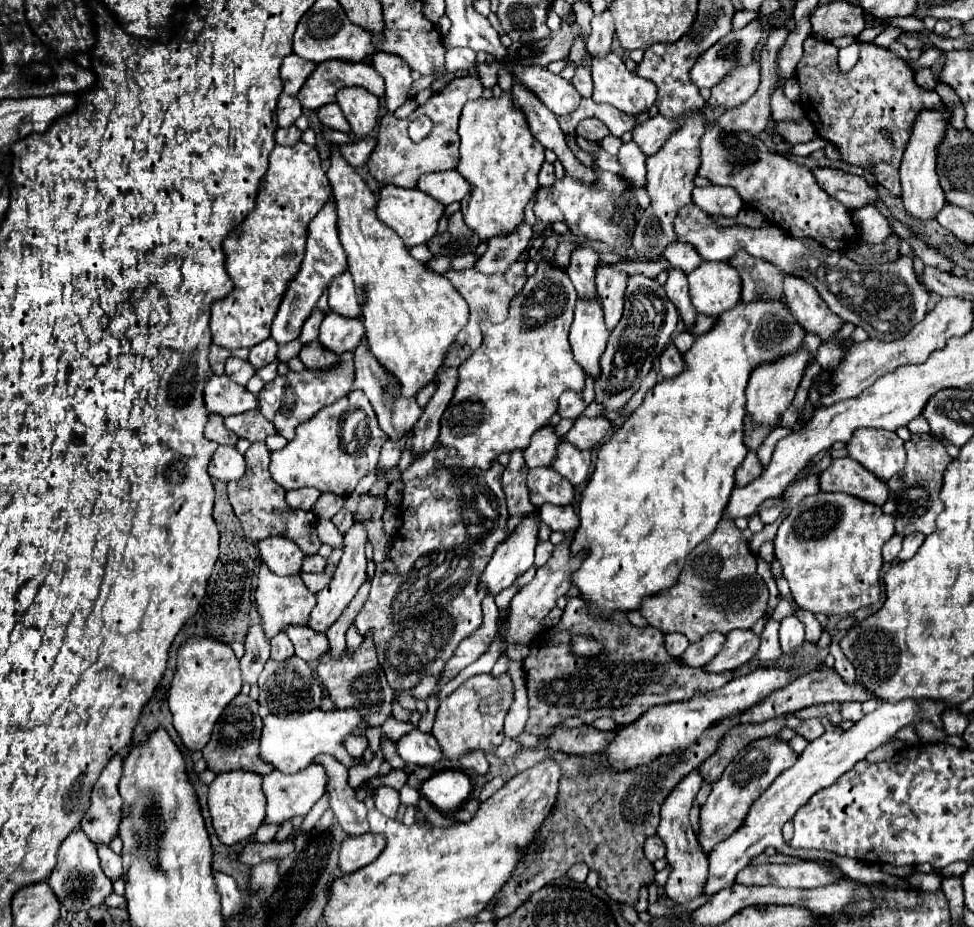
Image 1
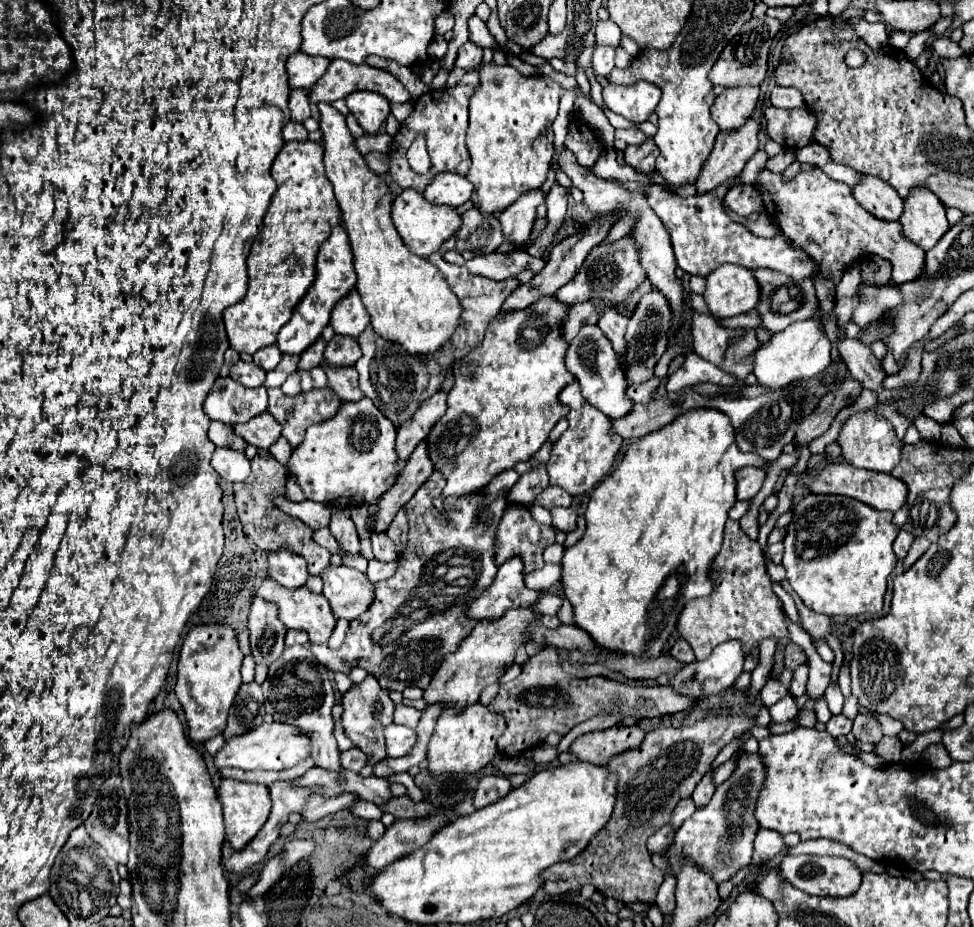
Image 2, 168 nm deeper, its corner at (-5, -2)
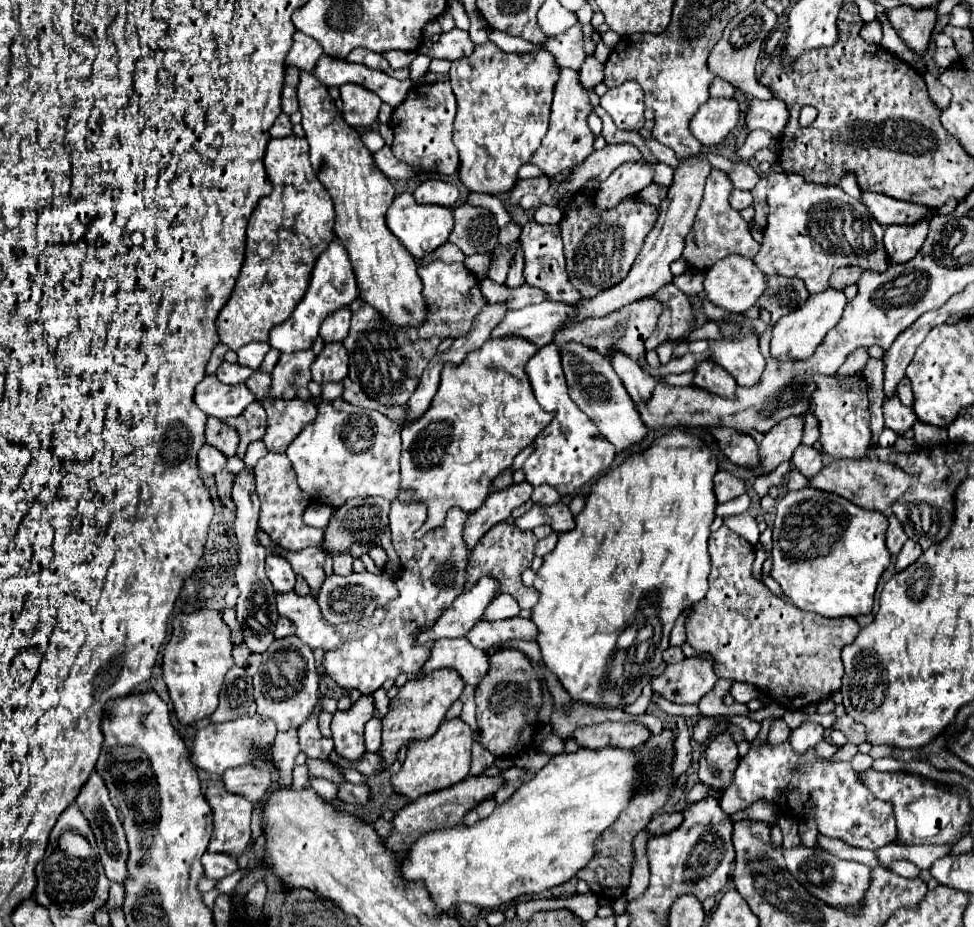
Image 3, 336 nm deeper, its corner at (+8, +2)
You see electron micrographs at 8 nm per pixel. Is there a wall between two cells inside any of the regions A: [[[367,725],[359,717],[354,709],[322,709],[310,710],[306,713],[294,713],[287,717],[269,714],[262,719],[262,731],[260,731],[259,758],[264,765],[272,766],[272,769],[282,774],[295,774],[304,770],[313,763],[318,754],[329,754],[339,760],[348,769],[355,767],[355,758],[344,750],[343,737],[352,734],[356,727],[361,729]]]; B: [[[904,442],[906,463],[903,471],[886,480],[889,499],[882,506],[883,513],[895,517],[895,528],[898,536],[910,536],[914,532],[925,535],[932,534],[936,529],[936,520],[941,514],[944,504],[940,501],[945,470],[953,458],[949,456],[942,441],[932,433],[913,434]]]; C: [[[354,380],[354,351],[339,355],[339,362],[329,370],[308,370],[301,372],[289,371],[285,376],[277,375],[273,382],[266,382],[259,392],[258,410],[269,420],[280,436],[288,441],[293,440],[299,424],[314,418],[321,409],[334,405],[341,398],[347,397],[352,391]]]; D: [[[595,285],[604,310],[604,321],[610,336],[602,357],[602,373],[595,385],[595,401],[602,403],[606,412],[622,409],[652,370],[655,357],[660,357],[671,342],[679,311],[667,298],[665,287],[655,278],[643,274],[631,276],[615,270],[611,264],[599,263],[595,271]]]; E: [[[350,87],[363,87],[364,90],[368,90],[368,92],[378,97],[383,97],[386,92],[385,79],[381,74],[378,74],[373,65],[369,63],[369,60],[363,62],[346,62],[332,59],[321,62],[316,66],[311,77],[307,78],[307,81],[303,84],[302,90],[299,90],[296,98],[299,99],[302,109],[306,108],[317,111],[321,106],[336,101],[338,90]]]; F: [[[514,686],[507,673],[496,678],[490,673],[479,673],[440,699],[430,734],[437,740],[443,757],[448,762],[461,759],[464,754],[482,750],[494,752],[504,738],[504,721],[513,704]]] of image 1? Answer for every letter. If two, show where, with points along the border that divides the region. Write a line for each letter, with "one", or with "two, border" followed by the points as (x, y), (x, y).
A: one
B: one
C: one
D: two, border (630, 277), (625, 288), (621, 317), (610, 331)
E: one
F: one

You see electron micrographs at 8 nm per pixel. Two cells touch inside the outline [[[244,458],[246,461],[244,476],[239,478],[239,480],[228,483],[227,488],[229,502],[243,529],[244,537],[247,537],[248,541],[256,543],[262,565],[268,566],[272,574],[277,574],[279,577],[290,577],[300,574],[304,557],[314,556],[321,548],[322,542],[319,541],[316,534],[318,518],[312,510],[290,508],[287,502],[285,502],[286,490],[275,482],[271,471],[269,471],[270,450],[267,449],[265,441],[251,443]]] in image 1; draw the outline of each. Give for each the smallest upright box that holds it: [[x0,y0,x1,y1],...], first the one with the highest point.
[[228,441,322,557],[256,537,304,577]]

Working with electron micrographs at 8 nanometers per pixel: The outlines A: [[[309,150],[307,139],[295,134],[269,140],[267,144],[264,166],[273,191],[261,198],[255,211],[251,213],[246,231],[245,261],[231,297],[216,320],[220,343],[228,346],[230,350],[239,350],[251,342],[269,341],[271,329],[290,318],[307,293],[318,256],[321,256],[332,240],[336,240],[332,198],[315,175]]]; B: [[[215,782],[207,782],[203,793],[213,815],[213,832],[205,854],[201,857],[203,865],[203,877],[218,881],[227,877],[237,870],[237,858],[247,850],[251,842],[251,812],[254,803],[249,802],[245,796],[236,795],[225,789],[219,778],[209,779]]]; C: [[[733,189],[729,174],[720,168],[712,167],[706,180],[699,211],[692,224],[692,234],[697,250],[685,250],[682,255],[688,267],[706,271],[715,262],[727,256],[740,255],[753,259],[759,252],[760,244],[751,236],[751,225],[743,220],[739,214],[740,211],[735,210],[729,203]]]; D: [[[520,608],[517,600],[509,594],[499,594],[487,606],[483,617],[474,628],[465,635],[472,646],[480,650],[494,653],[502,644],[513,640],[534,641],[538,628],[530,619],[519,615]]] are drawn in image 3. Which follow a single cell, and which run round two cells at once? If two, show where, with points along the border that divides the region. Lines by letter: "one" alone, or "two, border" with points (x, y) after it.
A: one
B: two, border (206, 852), (226, 853), (235, 859)
C: one
D: two, border (517, 615), (499, 619), (481, 621)

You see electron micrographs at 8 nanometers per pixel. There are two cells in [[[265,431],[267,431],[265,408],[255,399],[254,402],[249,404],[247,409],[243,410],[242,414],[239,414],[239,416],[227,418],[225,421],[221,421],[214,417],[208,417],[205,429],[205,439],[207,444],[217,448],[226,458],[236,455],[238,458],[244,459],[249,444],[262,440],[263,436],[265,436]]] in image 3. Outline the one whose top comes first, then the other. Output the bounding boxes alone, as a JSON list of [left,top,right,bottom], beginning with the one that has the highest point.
[[224,399,267,459],[205,417,240,458]]

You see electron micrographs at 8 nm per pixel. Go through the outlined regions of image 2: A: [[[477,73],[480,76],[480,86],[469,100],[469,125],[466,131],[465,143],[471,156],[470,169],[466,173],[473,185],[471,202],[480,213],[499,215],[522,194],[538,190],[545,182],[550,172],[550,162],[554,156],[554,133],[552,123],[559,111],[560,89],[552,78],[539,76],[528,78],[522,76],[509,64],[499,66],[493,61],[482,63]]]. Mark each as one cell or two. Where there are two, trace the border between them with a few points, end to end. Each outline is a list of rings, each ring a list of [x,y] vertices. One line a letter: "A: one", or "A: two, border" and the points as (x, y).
A: one

